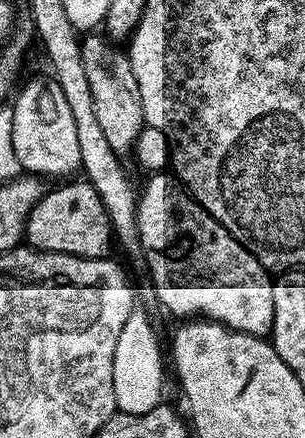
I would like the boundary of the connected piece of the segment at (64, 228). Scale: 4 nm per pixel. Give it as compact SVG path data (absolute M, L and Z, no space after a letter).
M69 181L66 187L57 187L54 191L46 190L42 194L39 202L35 204L31 213L25 219L25 233L23 236L24 242L32 247L35 251L50 251L51 253L63 253L64 255L74 255L75 257L83 257L84 259L103 259L110 254L109 246L114 246L115 236L113 234L113 227L109 224L109 212L105 210L103 201L99 199L99 193L95 191L93 186L87 181L80 181L81 183L73 183L77 181Z

